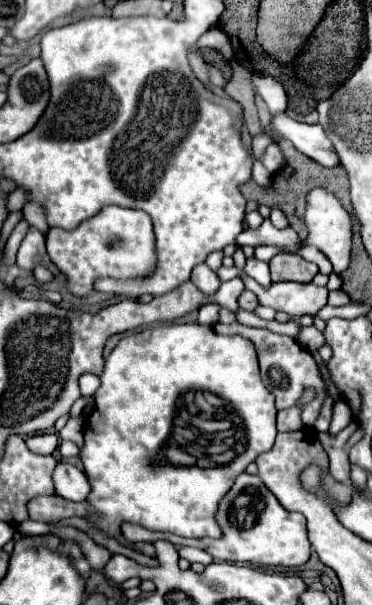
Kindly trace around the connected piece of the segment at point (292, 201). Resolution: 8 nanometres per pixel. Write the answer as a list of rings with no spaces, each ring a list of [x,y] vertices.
[[[281,141],[279,147],[281,147],[281,151],[283,151],[283,155],[285,155],[285,167],[273,177],[273,185],[271,185],[269,189],[259,187],[255,181],[245,183],[245,185],[241,187],[241,193],[245,195],[245,199],[247,199],[247,195],[271,195],[271,201],[281,207],[281,211],[283,211],[283,213],[287,215],[287,219],[289,219],[289,225],[297,231],[297,235],[299,235],[301,239],[307,235],[307,227],[305,227],[305,223],[303,223],[303,215],[305,215],[305,195],[307,195],[311,189],[315,189],[315,187],[325,187],[327,191],[331,191],[335,197],[341,199],[341,203],[345,205],[347,211],[353,211],[351,199],[349,199],[349,179],[347,179],[347,171],[345,171],[341,165],[337,165],[337,167],[333,167],[333,169],[325,169],[323,165],[317,165],[313,159],[305,157],[303,153],[299,153],[289,141]]]

